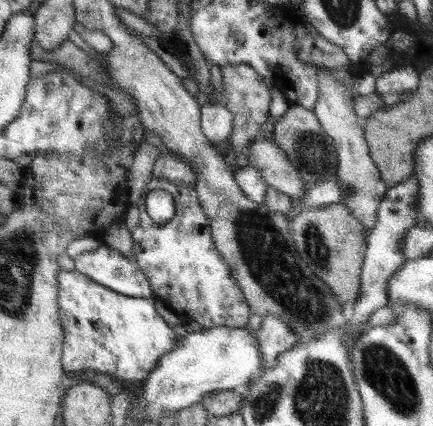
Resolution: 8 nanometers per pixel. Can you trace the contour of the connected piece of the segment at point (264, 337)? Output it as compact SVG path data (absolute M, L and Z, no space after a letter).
M272 314L264 316L260 329L256 331L256 338L260 344L260 374L276 364L278 354L292 349L298 343L294 329L288 328L286 322L279 321L278 316Z

